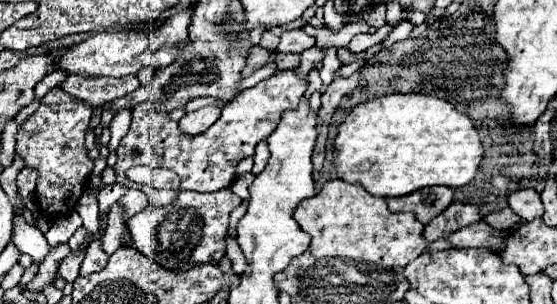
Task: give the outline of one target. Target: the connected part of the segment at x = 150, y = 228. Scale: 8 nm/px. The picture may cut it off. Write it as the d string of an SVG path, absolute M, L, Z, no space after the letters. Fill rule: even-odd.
M229 187L217 193L195 193L195 191L181 191L179 199L173 205L167 207L153 207L147 205L143 211L139 211L133 219L129 219L127 229L133 239L133 247L145 253L151 261L159 263L161 267L167 267L171 271L189 271L191 267L197 267L199 263L219 263L225 255L225 233L229 227L229 215L235 207L241 205L243 199L239 199Z

